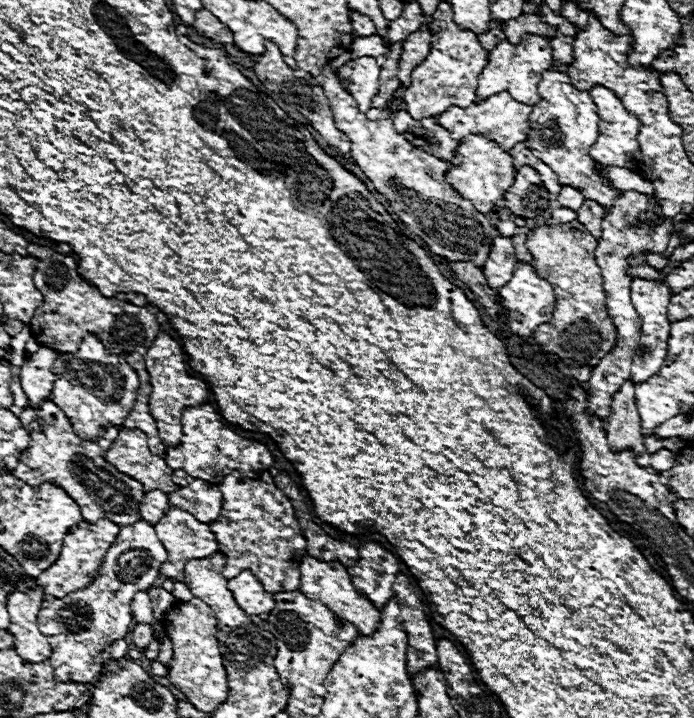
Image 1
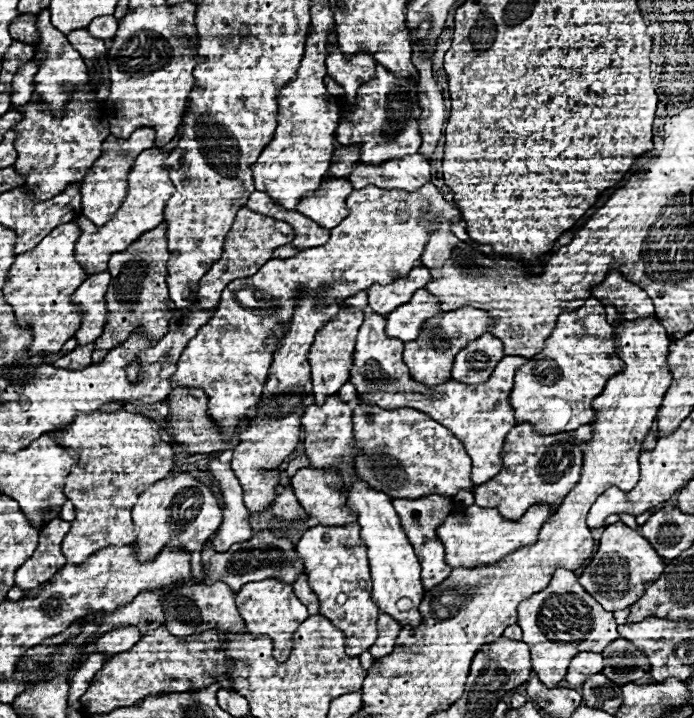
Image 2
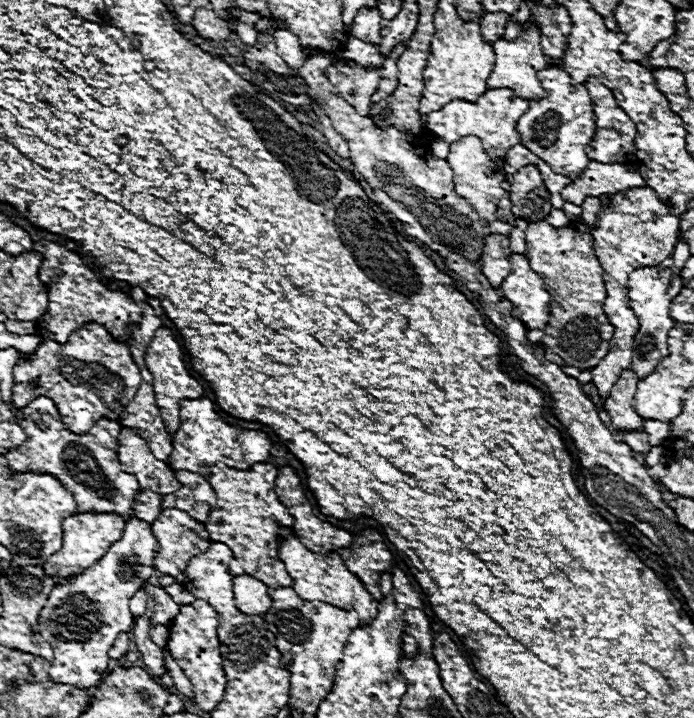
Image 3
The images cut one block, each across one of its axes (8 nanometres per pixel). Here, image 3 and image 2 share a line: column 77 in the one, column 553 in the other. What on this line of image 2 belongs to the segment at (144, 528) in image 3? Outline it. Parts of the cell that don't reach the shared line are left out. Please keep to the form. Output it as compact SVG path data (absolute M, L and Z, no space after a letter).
M556 570L548 588L544 588L540 594L530 596L528 600L524 600L518 608L518 626L524 632L524 642L530 646L530 654L532 654L532 670L536 672L536 676L540 678L540 682L544 682L546 686L558 686L558 682L564 680L566 670L570 660L584 650L596 650L598 654L604 650L604 646L608 646L608 642L620 638L618 634L618 624L614 620L612 612L606 612L584 588L580 588L576 574L572 570Z

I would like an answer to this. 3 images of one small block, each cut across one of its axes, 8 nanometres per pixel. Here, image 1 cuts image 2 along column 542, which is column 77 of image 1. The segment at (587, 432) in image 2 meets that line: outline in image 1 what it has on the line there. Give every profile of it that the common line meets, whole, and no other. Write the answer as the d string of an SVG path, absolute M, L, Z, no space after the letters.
M44 402L38 410L34 406L24 408L24 412L18 416L22 426L28 430L32 442L24 454L20 454L16 468L12 474L30 486L40 486L44 482L54 482L56 486L64 488L70 498L76 500L80 506L82 518L88 522L96 522L100 518L110 518L112 522L120 526L128 526L128 522L140 520L140 500L144 496L144 490L140 482L134 478L128 478L128 474L122 474L112 466L106 458L108 448L112 446L114 438L118 436L118 428L110 426L104 430L102 438L110 438L110 444L102 440L82 440L72 432L72 424L66 418L66 414L52 402Z

